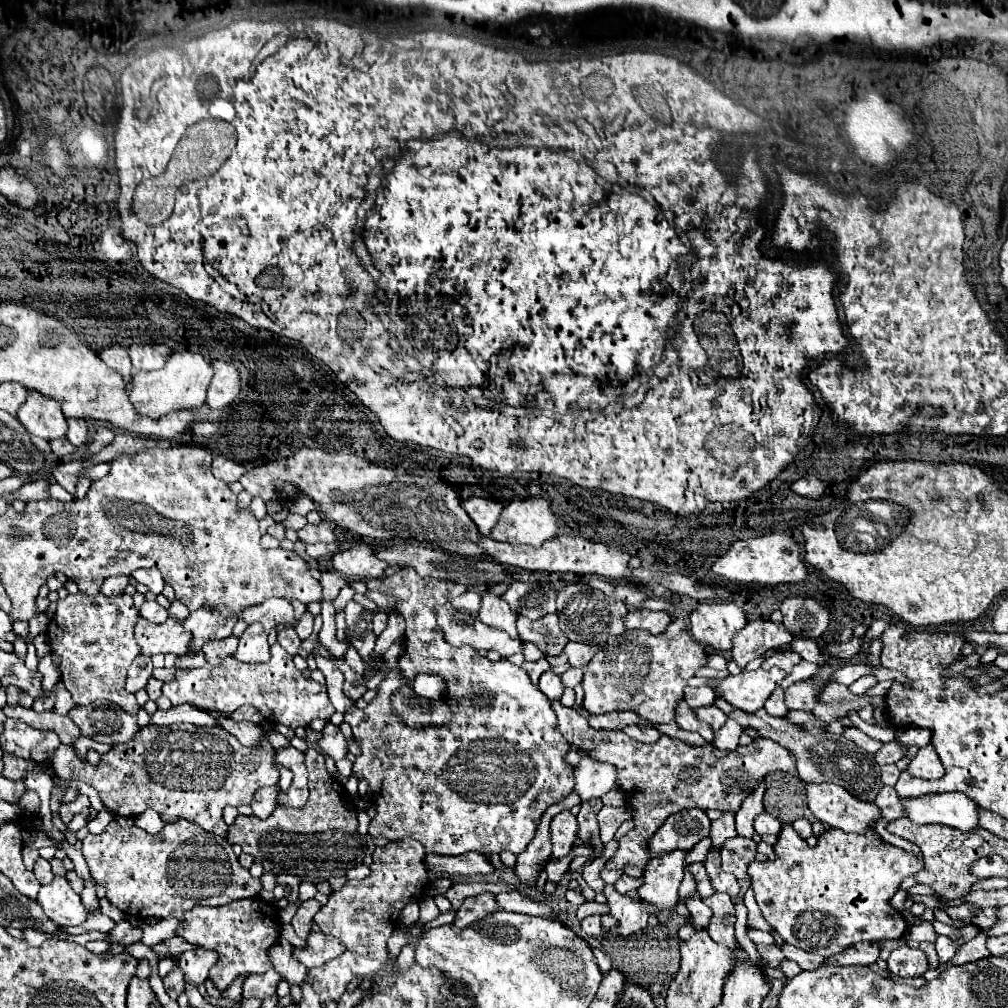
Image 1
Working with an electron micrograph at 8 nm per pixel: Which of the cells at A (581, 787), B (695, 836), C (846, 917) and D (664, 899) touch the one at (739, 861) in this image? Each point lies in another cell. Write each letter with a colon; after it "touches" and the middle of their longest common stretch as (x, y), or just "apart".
A: apart
B: apart
C: touches (748, 870)
D: apart

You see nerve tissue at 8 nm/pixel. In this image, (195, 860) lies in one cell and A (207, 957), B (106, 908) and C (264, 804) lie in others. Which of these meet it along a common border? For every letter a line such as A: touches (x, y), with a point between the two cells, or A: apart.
A: apart
B: touches (115, 905)
C: apart

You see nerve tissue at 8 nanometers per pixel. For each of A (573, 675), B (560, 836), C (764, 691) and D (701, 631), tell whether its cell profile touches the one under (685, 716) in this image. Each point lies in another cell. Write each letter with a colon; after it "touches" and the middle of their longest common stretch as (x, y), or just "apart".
A: apart
B: apart
C: apart
D: apart

